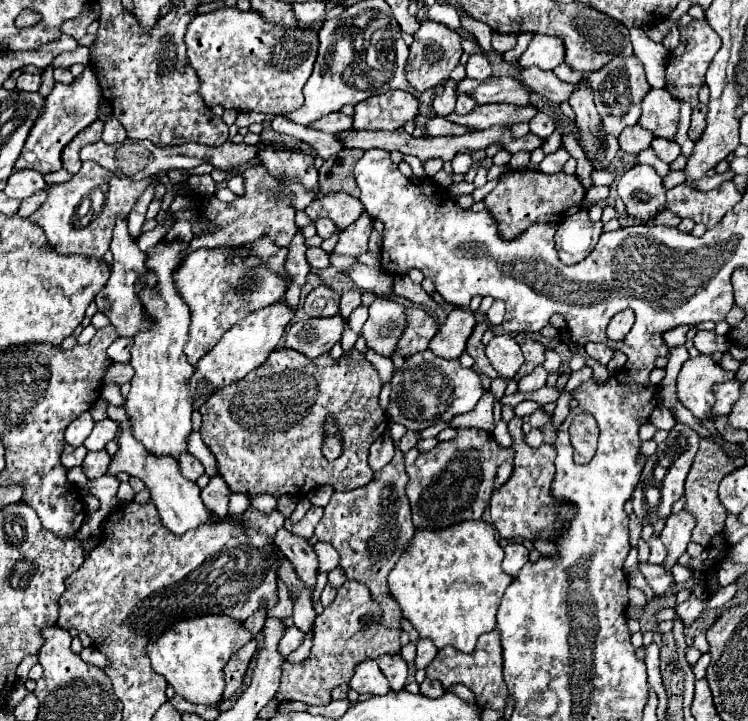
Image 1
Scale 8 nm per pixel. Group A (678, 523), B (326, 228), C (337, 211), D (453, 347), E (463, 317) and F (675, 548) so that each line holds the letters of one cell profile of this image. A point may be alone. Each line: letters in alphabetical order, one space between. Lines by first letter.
A F
B
C
D E

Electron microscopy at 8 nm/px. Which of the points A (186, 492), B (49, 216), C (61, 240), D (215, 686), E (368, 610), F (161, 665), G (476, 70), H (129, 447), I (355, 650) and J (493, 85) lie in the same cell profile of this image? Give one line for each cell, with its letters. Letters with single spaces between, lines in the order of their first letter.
A H
B C
D F
E I
G
J

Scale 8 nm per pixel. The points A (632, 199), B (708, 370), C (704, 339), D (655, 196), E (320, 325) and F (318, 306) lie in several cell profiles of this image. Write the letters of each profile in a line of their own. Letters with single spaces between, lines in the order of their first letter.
A D
B
C
E
F

